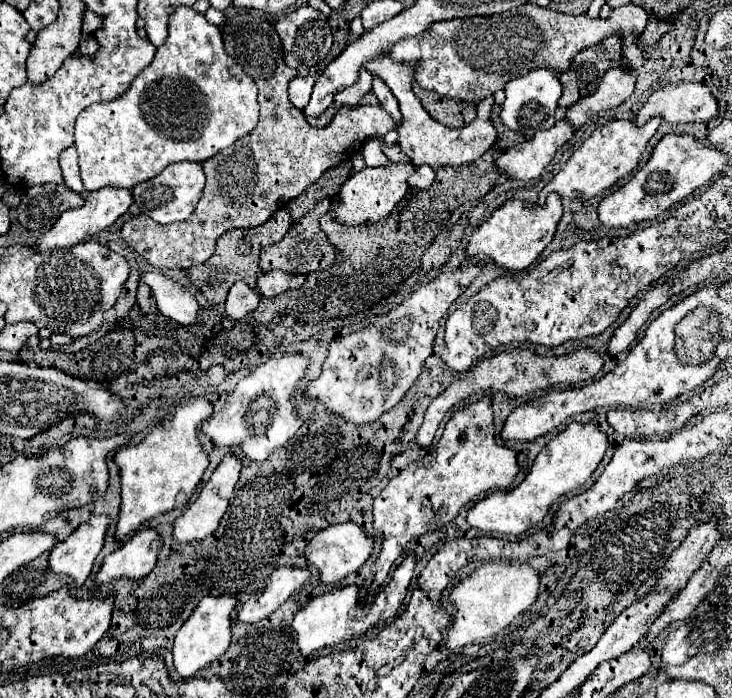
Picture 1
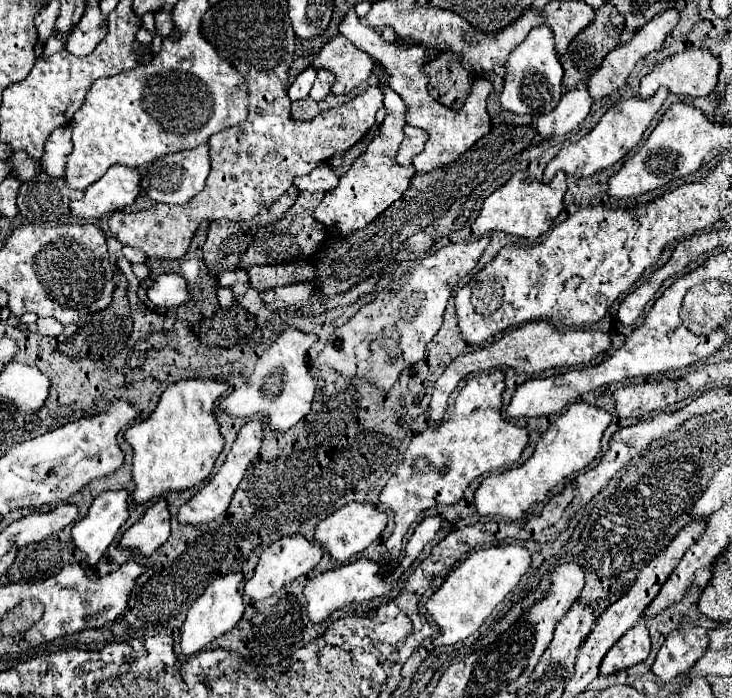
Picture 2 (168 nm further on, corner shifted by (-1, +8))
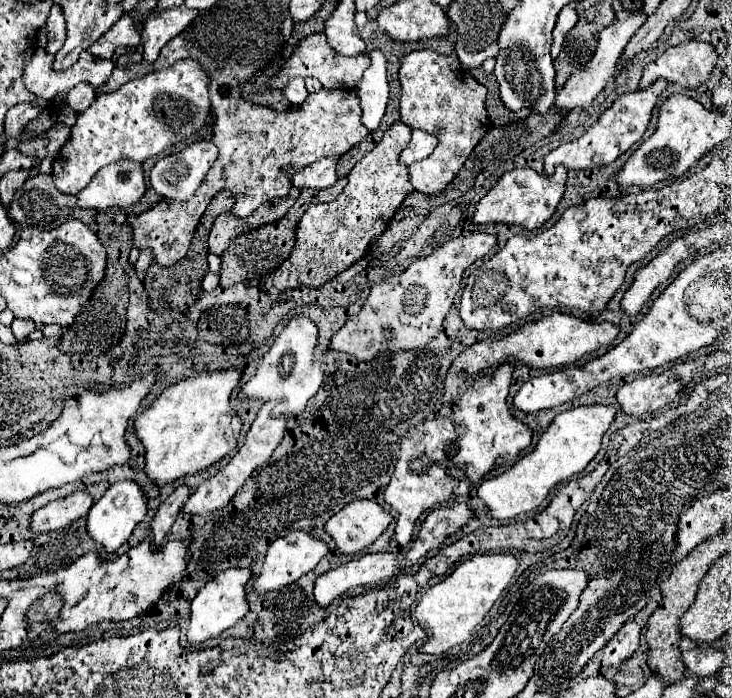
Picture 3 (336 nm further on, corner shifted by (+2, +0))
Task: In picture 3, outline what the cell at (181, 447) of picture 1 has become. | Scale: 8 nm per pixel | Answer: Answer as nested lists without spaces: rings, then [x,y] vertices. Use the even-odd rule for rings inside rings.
[[[238,369],[202,371],[196,377],[166,387],[148,409],[138,413],[136,435],[146,447],[146,473],[156,485],[166,485],[190,473],[198,473],[236,449],[242,419],[232,409],[230,395],[240,377],[242,371]]]

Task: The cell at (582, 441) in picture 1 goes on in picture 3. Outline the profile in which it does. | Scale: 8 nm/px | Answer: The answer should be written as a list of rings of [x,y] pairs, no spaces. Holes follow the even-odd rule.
[[[614,405],[574,407],[556,415],[550,427],[540,437],[538,445],[530,453],[526,453],[508,471],[484,481],[478,487],[478,497],[486,503],[486,507],[490,509],[490,515],[500,521],[508,521],[518,515],[524,515],[536,509],[546,499],[546,495],[554,485],[570,479],[572,475],[582,473],[586,465],[600,451],[602,435],[612,425],[614,415],[616,415]]]

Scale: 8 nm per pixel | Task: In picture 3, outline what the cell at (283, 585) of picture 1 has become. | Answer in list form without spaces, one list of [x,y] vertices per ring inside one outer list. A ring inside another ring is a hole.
[[[292,531],[284,537],[278,537],[278,539],[274,539],[274,543],[270,545],[270,549],[266,553],[266,561],[264,561],[262,573],[254,581],[254,589],[256,591],[272,591],[272,589],[290,585],[290,583],[298,581],[302,575],[306,575],[308,571],[312,571],[326,553],[328,553],[328,545],[320,539],[314,539],[306,531]]]

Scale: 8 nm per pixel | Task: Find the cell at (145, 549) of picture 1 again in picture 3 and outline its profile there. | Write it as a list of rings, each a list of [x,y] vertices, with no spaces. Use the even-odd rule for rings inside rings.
[[[180,485],[180,487],[176,487],[176,491],[160,505],[160,509],[158,509],[158,513],[156,513],[154,521],[152,521],[152,529],[150,529],[150,537],[152,537],[152,541],[154,541],[156,545],[162,543],[164,535],[170,531],[174,519],[178,517],[182,505],[188,501],[190,495],[192,495],[190,487]]]

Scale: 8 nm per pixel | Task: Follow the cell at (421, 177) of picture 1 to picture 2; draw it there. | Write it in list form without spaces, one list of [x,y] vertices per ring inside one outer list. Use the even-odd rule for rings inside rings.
[[[407,125],[403,129],[403,133],[405,133],[405,139],[403,139],[401,147],[399,147],[397,163],[405,167],[405,165],[413,165],[413,157],[423,151],[427,135],[423,131],[419,131],[417,127],[411,127],[411,125]]]

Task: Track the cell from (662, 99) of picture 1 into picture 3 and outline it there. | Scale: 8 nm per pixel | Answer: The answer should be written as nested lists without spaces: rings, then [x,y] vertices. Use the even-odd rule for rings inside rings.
[[[684,41],[674,47],[668,47],[660,57],[650,61],[644,67],[640,87],[648,87],[656,79],[664,77],[670,83],[678,83],[682,87],[698,87],[710,75],[716,65],[716,51],[706,41]]]

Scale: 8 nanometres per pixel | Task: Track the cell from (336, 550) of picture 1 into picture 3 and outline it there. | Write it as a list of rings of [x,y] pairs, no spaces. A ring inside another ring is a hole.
[[[356,499],[330,517],[324,529],[342,553],[354,555],[370,547],[390,525],[390,521],[392,515],[376,501]]]

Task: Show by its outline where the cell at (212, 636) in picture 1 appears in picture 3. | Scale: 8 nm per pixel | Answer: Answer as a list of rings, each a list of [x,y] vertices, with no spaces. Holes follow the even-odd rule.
[[[230,567],[216,575],[212,581],[208,581],[192,599],[192,615],[190,615],[190,629],[188,629],[188,643],[196,645],[206,639],[218,637],[224,629],[232,627],[236,621],[240,621],[248,613],[248,601],[246,601],[246,583],[252,577],[250,569],[242,567]]]

